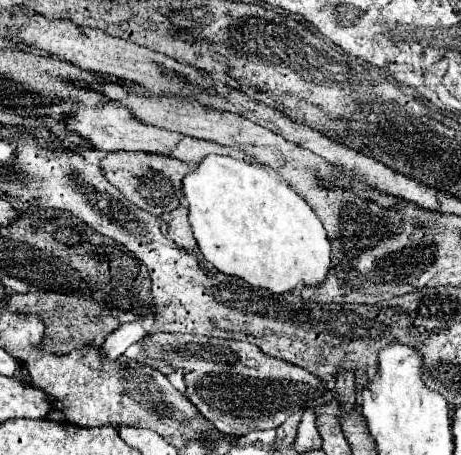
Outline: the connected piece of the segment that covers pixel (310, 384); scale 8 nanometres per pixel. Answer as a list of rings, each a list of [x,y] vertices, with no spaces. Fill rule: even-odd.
[[[156,332],[142,340],[142,352],[184,372],[188,400],[222,434],[246,436],[254,430],[278,428],[290,414],[304,408],[314,410],[334,400],[322,378],[296,364],[272,358],[250,342]]]

